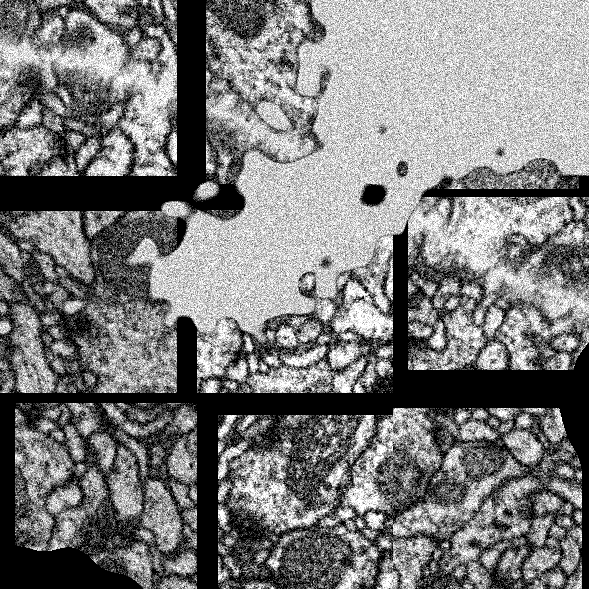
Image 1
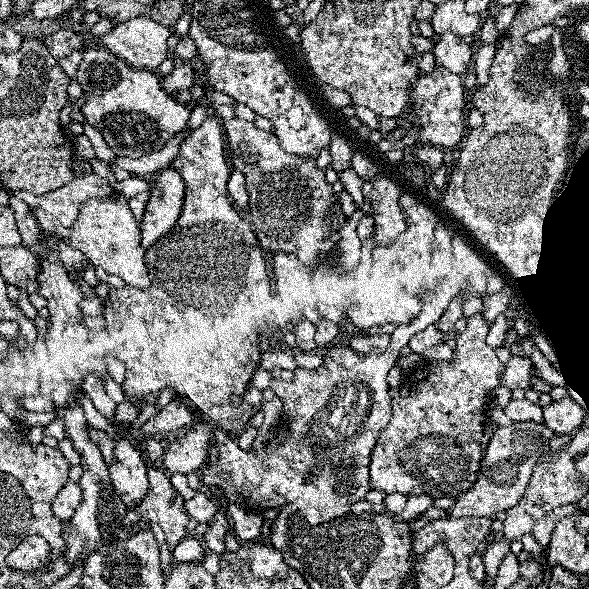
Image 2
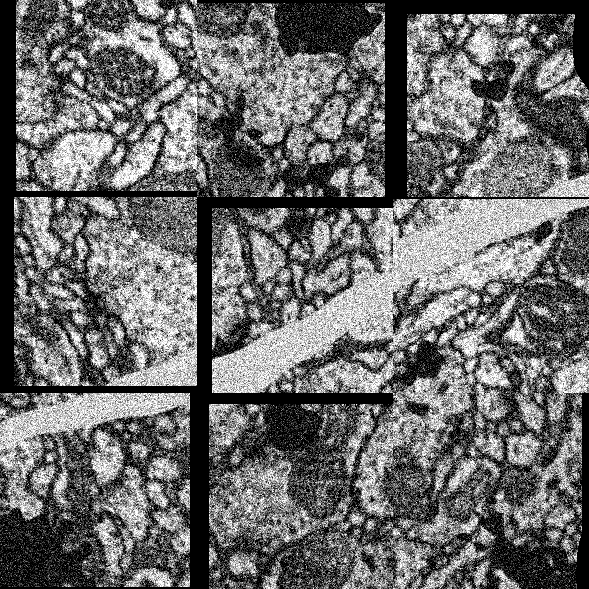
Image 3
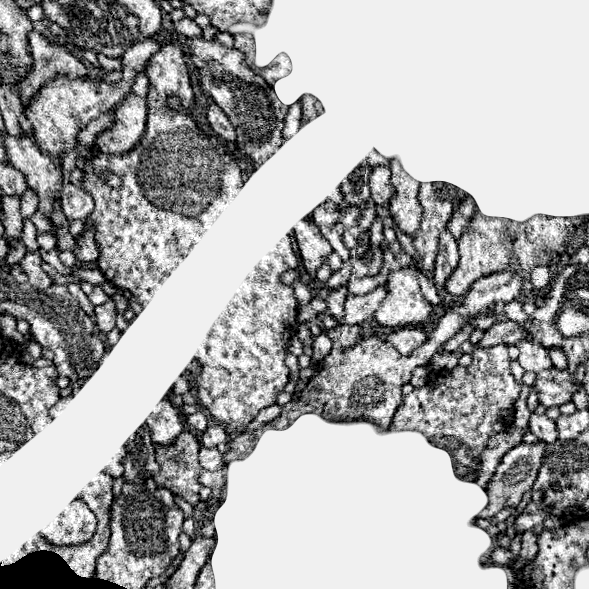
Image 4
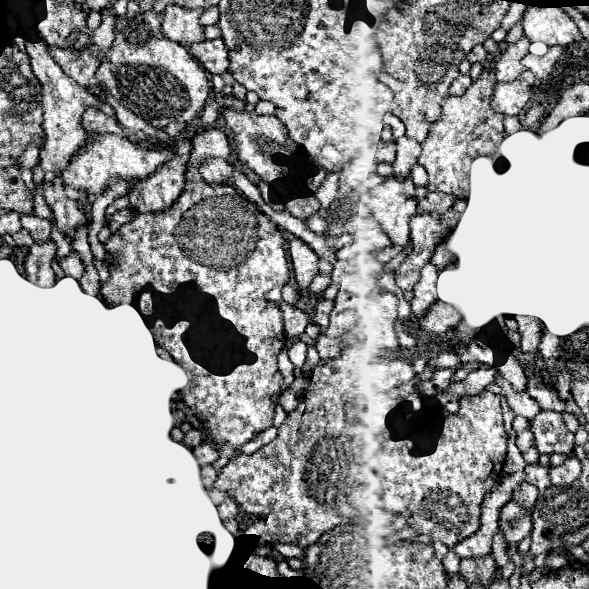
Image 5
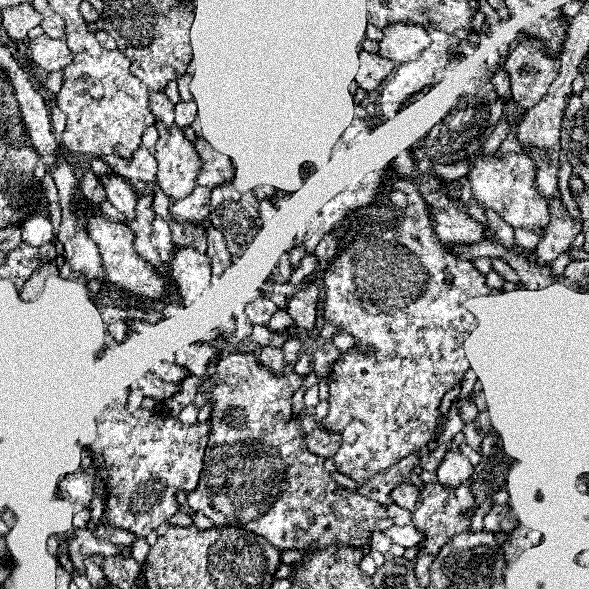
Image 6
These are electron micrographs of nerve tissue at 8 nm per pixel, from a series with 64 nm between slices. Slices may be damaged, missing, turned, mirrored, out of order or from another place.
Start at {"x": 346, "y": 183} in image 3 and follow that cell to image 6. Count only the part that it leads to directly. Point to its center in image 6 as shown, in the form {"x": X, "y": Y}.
{"x": 178, "y": 163}

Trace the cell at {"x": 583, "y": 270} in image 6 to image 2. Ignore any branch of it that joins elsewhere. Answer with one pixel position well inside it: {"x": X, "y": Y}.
{"x": 19, "y": 268}

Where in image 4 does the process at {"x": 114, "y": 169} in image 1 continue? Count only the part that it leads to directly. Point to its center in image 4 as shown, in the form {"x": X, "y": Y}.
{"x": 129, "y": 121}

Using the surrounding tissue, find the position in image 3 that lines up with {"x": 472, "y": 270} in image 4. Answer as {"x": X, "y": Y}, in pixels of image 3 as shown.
{"x": 429, "y": 284}

